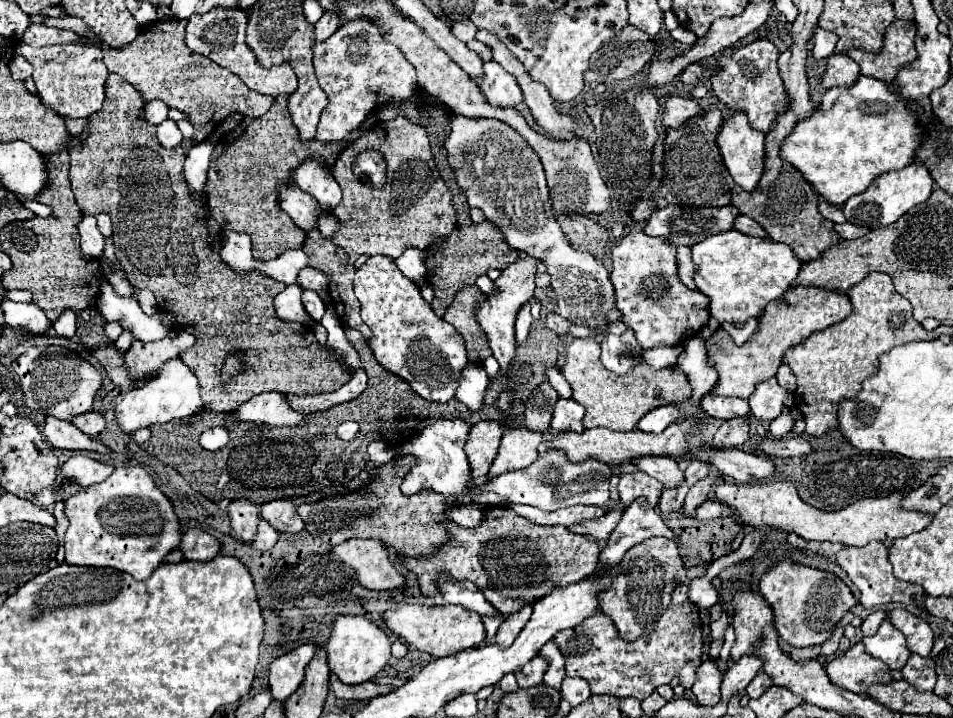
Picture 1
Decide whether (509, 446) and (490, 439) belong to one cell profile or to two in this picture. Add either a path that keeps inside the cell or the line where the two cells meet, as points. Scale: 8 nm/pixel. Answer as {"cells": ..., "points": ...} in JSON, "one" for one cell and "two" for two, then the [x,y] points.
{"cells":"two","points":[[484,481],[494,459],[497,457],[500,441],[502,441],[504,436],[504,429]]}

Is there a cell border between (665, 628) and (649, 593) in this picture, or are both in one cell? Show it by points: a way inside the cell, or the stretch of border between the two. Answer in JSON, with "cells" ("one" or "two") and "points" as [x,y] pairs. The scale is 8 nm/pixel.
{"cells":"two","points":[[640,638],[654,632],[656,623],[658,623],[660,617],[668,609],[668,605],[670,605],[672,600],[672,593],[677,587]]}

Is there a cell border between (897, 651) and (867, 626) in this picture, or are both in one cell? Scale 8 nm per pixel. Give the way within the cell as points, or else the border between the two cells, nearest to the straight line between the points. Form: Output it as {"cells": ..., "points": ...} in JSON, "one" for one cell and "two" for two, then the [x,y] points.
{"cells":"two","points":[[865,636],[872,636],[876,634],[876,631],[879,629],[879,626],[882,624],[882,621],[885,619],[885,612]]}

